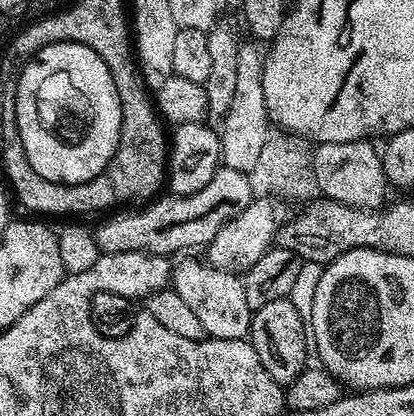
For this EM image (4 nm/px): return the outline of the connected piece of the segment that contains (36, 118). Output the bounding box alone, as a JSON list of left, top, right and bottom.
[16,42,123,186]

